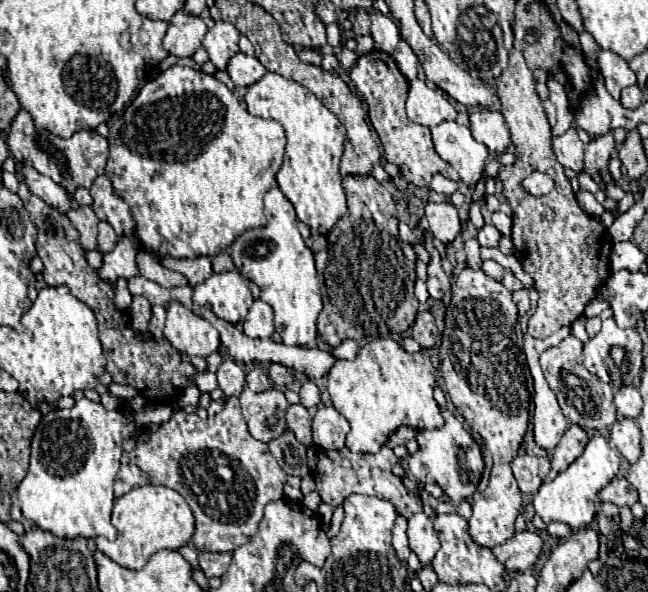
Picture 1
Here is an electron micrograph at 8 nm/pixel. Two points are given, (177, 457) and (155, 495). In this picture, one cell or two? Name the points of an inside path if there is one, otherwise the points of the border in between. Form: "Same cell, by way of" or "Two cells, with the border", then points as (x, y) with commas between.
Two cells, with the border (149, 483), (176, 490), (183, 496), (185, 502), (189, 504), (195, 521), (195, 531), (191, 544)

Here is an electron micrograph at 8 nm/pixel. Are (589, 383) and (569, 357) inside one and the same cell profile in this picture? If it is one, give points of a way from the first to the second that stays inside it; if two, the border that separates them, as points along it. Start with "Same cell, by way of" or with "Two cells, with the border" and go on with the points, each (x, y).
Same cell, by way of (589, 382)

